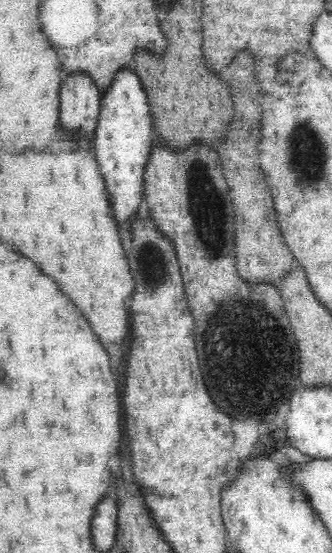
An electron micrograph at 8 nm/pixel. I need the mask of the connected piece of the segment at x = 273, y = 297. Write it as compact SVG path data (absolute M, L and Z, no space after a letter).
M153 135L144 168L144 206L176 248L187 303L195 325L195 348L208 393L230 417L266 419L290 399L300 381L300 350L294 337L279 288L272 282L248 282L238 273L235 258L235 215L223 175L220 154L214 146L192 141L185 148L172 148L166 138Z

